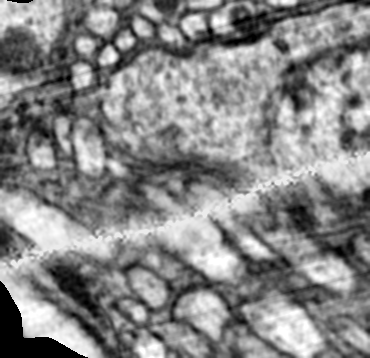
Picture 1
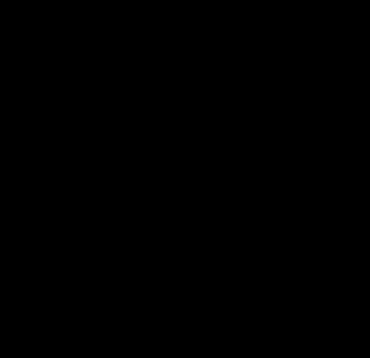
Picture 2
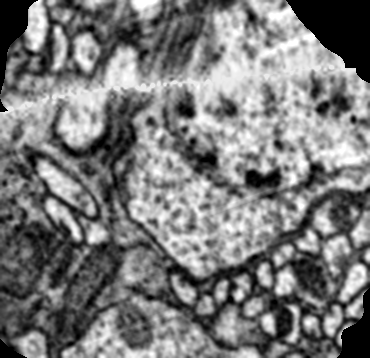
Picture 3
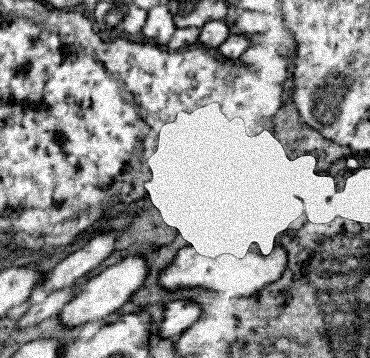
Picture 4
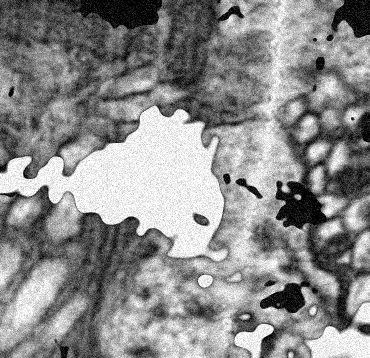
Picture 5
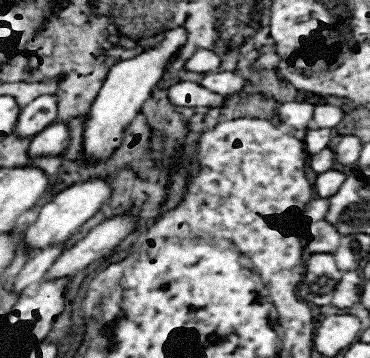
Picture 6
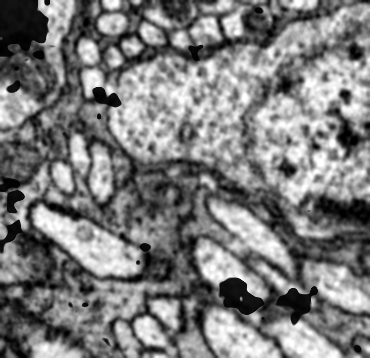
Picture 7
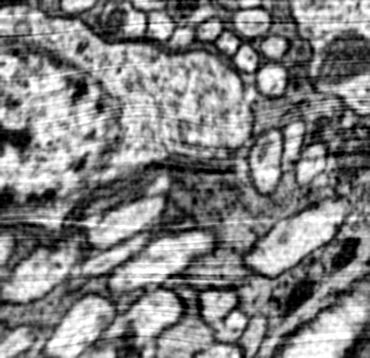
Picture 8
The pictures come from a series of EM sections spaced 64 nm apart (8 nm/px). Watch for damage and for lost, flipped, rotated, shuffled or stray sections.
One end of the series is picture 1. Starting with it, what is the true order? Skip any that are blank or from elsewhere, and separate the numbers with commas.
1, 8, 7, 6, 4, 5, 3

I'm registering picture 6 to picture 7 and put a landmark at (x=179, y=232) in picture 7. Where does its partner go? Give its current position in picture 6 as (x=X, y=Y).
(x=135, y=160)

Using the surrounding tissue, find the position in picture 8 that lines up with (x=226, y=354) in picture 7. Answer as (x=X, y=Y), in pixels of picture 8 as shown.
(x=141, y=341)

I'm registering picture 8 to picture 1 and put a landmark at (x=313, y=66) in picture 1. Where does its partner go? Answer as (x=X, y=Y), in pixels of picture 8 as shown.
(x=53, y=67)

